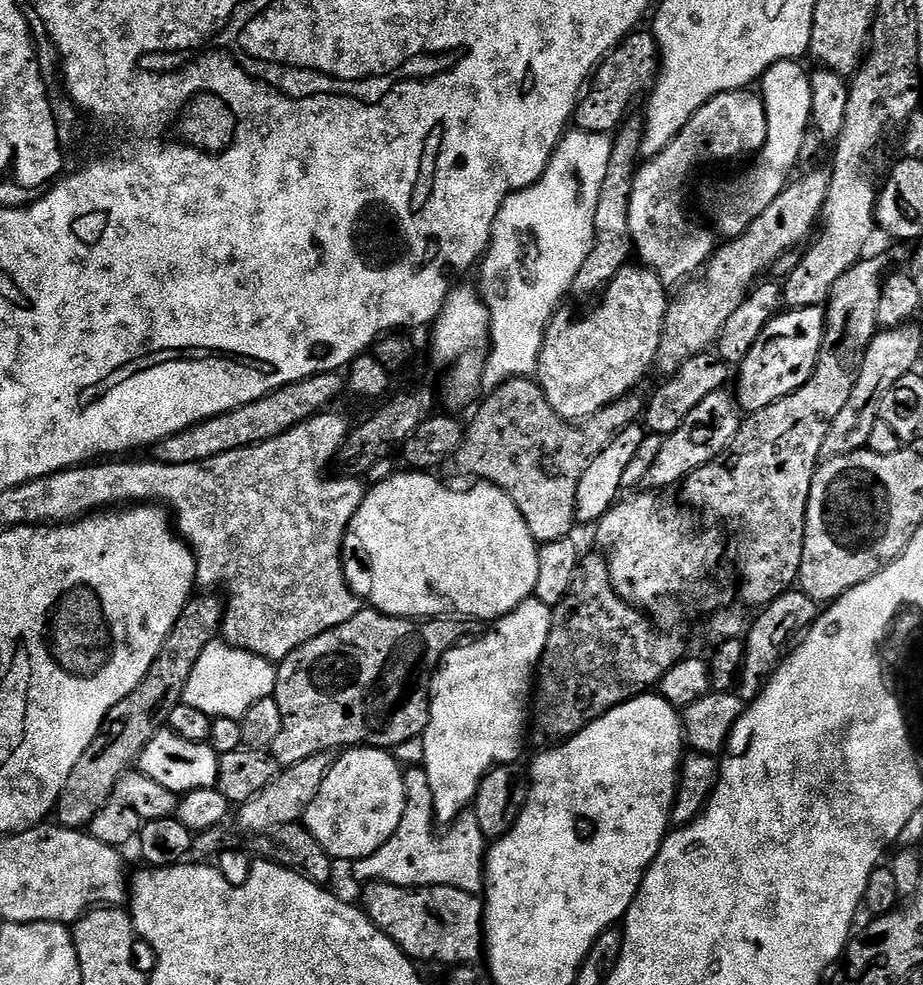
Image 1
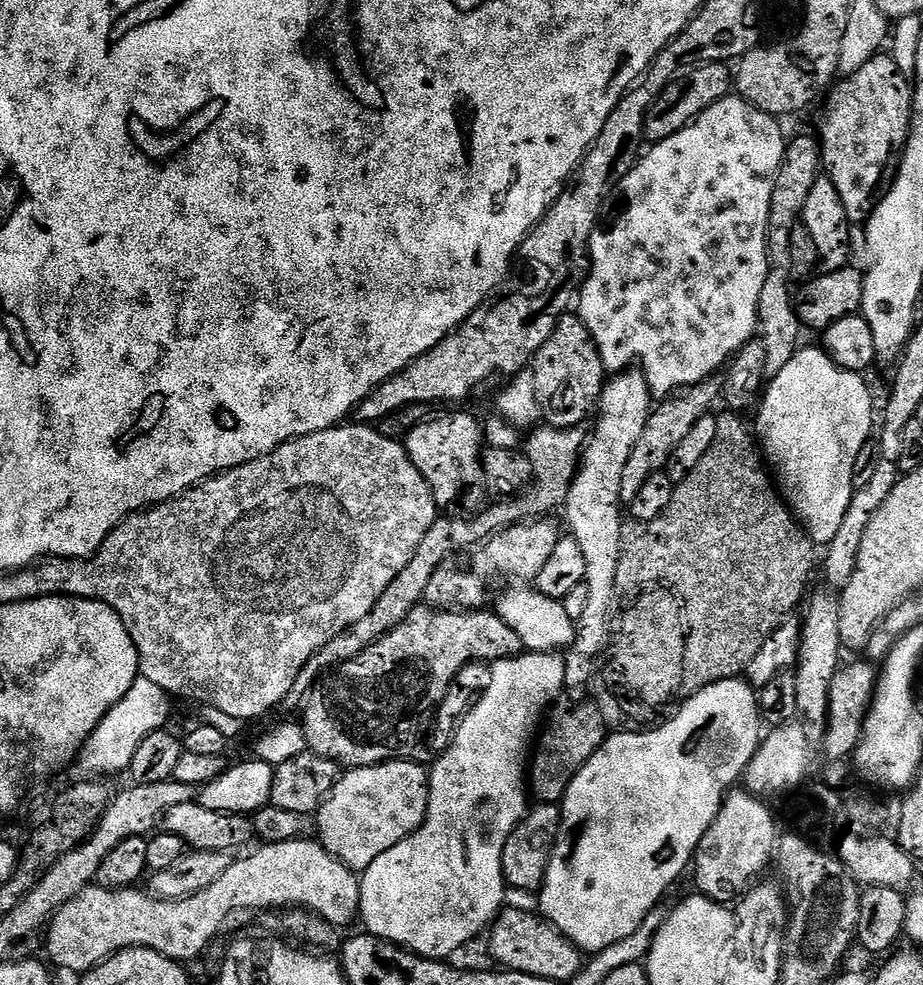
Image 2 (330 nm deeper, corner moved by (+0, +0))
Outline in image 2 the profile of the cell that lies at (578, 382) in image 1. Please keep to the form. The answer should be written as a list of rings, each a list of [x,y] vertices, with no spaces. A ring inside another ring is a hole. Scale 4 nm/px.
[[[625,370],[613,375],[605,383],[604,392],[600,395],[598,405],[598,415],[595,417],[596,429],[592,436],[587,437],[586,447],[580,457],[580,462],[576,470],[576,476],[572,480],[572,485],[568,491],[568,502],[566,513],[568,512],[567,531],[582,546],[582,554],[586,558],[586,578],[584,583],[588,586],[586,594],[586,610],[582,613],[582,618],[575,621],[576,637],[574,642],[566,650],[564,665],[566,666],[565,685],[571,688],[584,688],[592,680],[592,675],[596,672],[596,663],[605,655],[610,644],[610,629],[614,624],[614,605],[617,603],[616,595],[616,575],[618,574],[618,558],[620,557],[620,535],[624,532],[624,524],[620,520],[622,516],[622,469],[626,467],[626,462],[630,462],[630,454],[634,454],[634,446],[638,446],[638,438],[642,438],[642,430],[646,430],[648,415],[654,407],[654,397],[648,388],[648,379],[640,370]]]

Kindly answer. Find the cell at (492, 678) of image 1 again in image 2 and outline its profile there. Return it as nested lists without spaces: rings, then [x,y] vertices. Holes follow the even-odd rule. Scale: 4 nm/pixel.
[[[525,650],[520,655],[512,656],[508,660],[495,661],[491,668],[492,677],[488,680],[488,689],[481,694],[480,701],[465,714],[464,721],[456,728],[456,737],[453,738],[452,745],[437,758],[436,765],[428,772],[428,813],[423,826],[412,836],[398,842],[398,846],[386,850],[386,854],[378,854],[378,858],[374,858],[374,862],[370,862],[368,869],[360,876],[360,911],[358,916],[361,921],[364,919],[363,931],[369,936],[389,940],[391,944],[397,944],[398,947],[406,948],[409,952],[414,952],[417,956],[429,960],[444,960],[451,952],[458,951],[463,944],[470,943],[480,931],[483,933],[491,925],[505,907],[504,889],[506,885],[502,874],[502,850],[506,846],[506,838],[510,838],[510,834],[524,819],[530,808],[530,796],[526,791],[526,773],[529,771],[534,737],[537,735],[546,713],[557,703],[556,695],[562,690],[565,691],[566,688],[564,656],[555,652]]]

